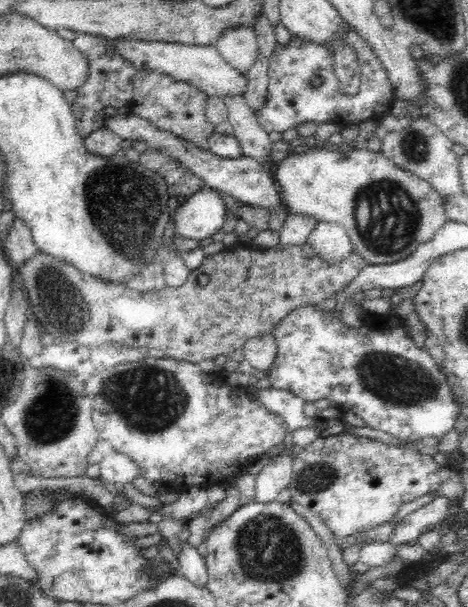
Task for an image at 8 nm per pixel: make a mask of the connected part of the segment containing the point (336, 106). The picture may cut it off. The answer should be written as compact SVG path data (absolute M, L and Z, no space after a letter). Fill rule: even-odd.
M347 22L340 31L340 40L356 50L361 67L361 87L354 96L345 95L332 74L333 54L327 45L310 43L299 37L292 37L289 44L277 44L269 58L269 87L267 103L254 112L259 124L267 131L281 135L288 129L300 124L314 122L340 124L349 126L373 120L381 122L390 114L395 101L392 84L388 80L388 72L381 64L372 48L351 28ZM312 77L322 78L322 85L314 88Z

